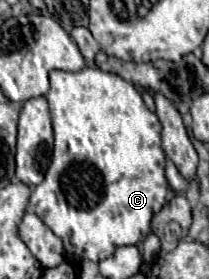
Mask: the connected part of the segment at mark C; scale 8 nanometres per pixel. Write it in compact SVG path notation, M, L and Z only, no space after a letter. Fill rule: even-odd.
M85 67L77 73L69 73L69 71L51 71L49 73L51 79L51 89L47 93L47 101L49 101L49 109L53 113L51 121L53 121L53 131L55 131L55 147L53 147L53 159L51 165L45 173L45 179L33 189L31 199L29 199L29 211L39 215L39 219L63 241L65 253L77 259L89 259L93 263L111 257L113 251L117 247L125 247L125 245L137 245L139 241L143 241L149 235L149 225L151 225L151 217L165 205L165 197L167 197L167 189L169 183L165 179L165 153L161 149L161 123L157 119L157 115L153 111L149 111L139 95L139 91L133 87L133 83L121 79L115 73L105 73L97 67Z

